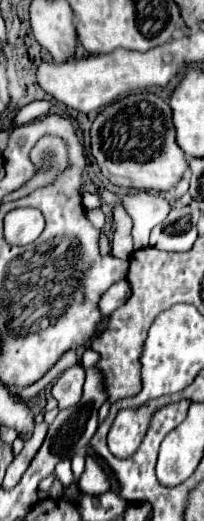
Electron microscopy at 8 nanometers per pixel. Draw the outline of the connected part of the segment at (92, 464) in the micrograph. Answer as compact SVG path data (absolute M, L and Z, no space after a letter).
M86 457L85 470L79 481L81 493L97 496L110 490L110 482L97 459Z

